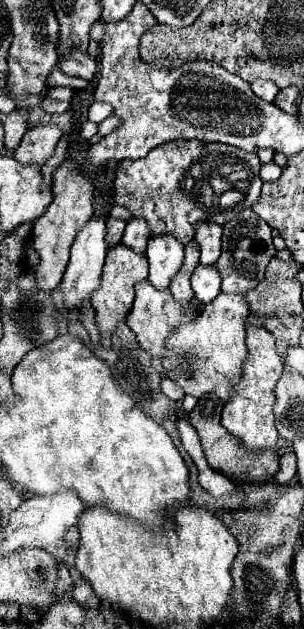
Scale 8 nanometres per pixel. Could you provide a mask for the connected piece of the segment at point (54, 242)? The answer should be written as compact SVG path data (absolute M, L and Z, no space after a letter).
M66 160L54 174L54 184L52 184L52 194L54 200L52 204L46 208L46 212L36 220L34 230L32 230L32 242L34 242L34 250L38 254L38 264L32 270L36 284L40 286L40 290L44 292L52 292L54 288L58 288L60 278L66 270L68 258L70 258L70 246L76 238L76 232L90 220L92 216L92 192L94 186L92 182L88 182L88 178L84 178L84 174L80 174L76 162Z

